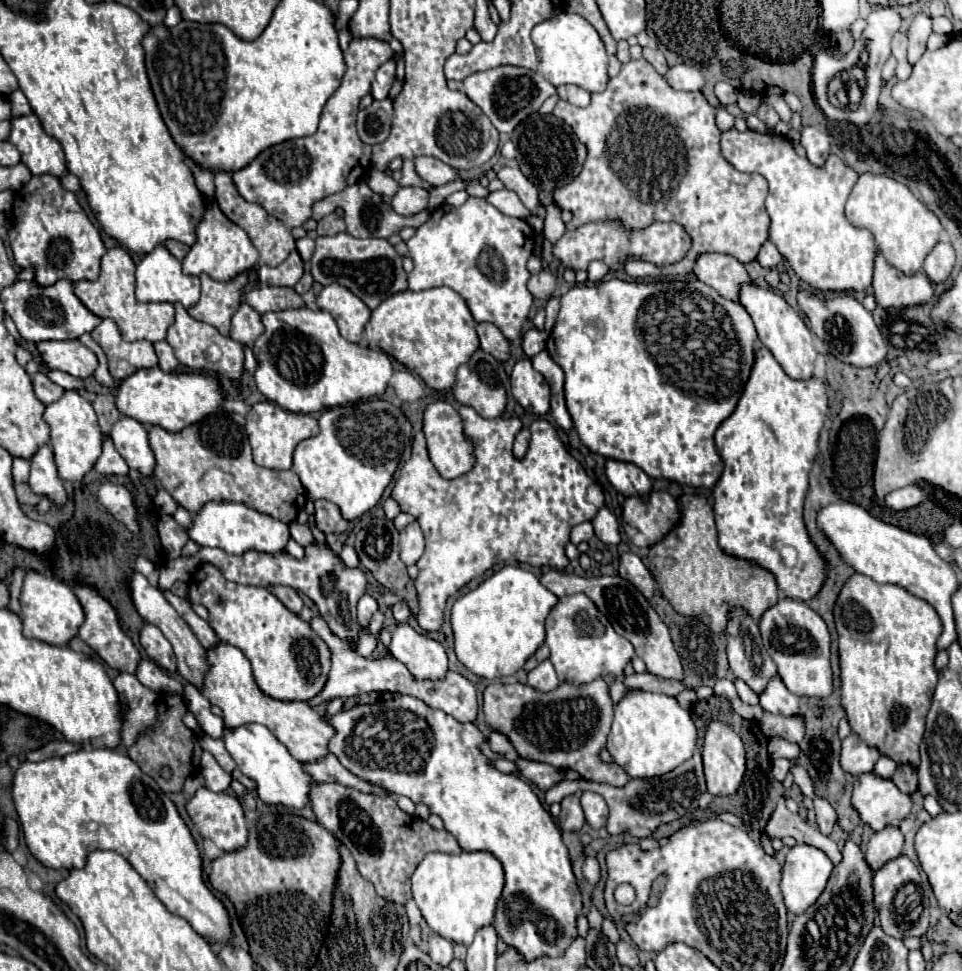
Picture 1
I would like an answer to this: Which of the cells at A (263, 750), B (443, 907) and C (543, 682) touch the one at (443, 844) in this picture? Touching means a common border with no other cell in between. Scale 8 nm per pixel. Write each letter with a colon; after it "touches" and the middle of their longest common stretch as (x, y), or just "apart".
A: touches (311, 792)
B: touches (421, 861)
C: apart

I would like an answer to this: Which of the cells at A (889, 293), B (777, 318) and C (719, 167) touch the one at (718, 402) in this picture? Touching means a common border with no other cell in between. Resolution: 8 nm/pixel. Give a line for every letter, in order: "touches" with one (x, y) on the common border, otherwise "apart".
A: apart
B: touches (751, 321)
C: touches (653, 279)

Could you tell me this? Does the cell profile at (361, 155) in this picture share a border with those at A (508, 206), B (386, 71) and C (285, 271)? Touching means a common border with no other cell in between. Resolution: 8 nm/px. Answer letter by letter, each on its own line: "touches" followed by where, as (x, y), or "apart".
A: apart
B: touches (376, 71)
C: apart

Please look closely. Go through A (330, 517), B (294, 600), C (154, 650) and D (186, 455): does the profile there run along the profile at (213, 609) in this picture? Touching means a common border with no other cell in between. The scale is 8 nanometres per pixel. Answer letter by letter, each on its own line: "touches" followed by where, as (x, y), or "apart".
A: apart
B: touches (281, 602)
C: apart
D: apart

